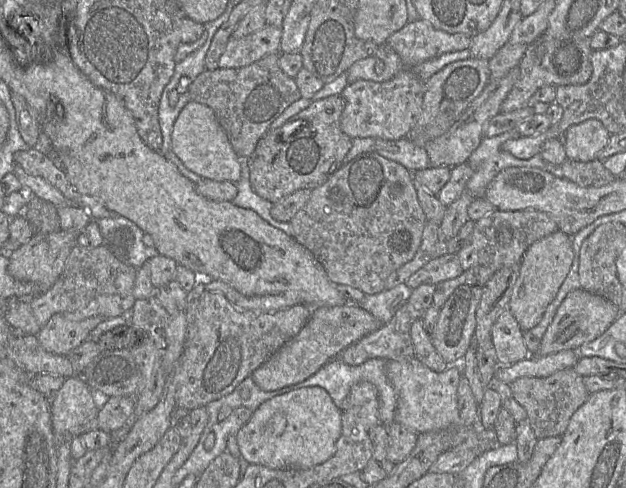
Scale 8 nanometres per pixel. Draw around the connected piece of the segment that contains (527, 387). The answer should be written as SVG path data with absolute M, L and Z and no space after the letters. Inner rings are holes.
M570 367L543 377L523 376L510 384L514 397L525 408L527 419L538 440L563 435L573 414L590 396L583 378L574 367Z

